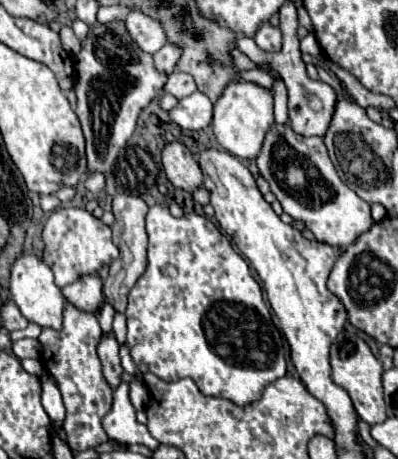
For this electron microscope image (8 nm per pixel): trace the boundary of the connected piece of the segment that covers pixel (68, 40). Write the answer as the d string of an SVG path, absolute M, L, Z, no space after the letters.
M63 26L61 32L59 32L59 36L61 36L63 48L65 48L69 54L77 54L77 52L81 50L81 42L79 42L79 38L73 34L73 30L71 30L69 26Z

